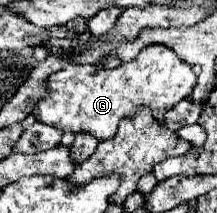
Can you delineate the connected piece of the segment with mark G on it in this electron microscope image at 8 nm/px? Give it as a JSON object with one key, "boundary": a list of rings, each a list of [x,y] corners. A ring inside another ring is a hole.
{"boundary":[[[151,45],[145,47],[131,63],[123,63],[117,69],[105,69],[99,67],[95,71],[95,65],[67,65],[63,71],[53,73],[47,77],[45,87],[47,87],[47,97],[39,99],[31,111],[31,115],[45,125],[57,127],[63,133],[73,131],[73,133],[89,133],[93,137],[97,137],[99,141],[111,139],[117,131],[117,125],[121,119],[133,119],[139,111],[139,107],[149,107],[153,113],[153,119],[161,121],[165,117],[165,113],[179,101],[183,101],[185,97],[191,95],[193,87],[197,83],[195,73],[191,71],[191,65],[183,63],[177,59],[177,55],[163,45]]]}

